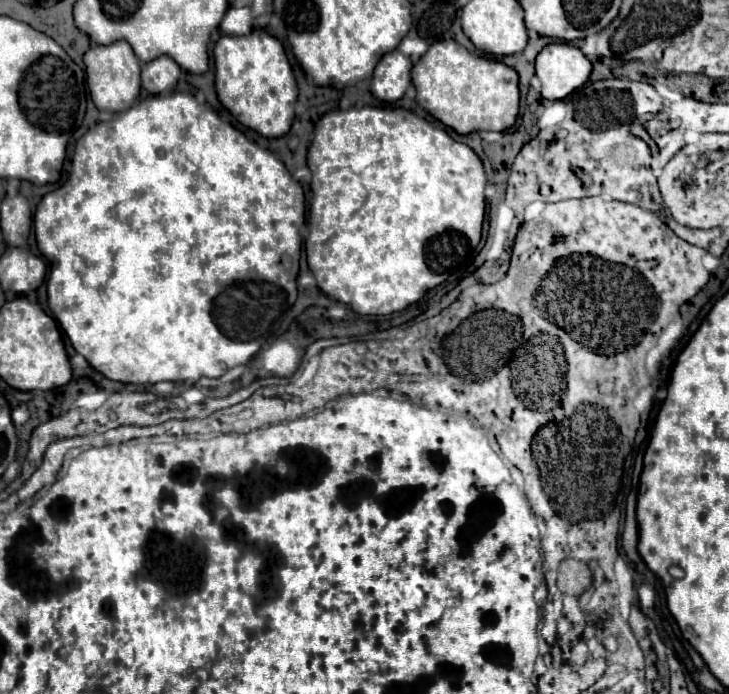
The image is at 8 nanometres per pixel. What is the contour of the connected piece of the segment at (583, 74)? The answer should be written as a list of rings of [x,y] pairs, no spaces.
[[[549,43],[537,55],[537,77],[545,99],[565,99],[571,91],[585,85],[591,75],[589,59],[569,43]]]

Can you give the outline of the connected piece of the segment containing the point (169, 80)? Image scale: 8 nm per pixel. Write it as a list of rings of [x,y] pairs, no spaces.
[[[161,55],[143,65],[141,83],[143,83],[143,89],[147,89],[151,95],[161,95],[175,87],[179,75],[181,75],[179,65],[167,55]]]

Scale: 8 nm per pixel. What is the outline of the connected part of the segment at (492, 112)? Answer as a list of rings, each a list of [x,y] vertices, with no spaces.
[[[453,39],[437,41],[411,71],[417,89],[417,103],[455,129],[459,135],[473,131],[505,131],[519,115],[519,75],[501,61],[471,55]]]

